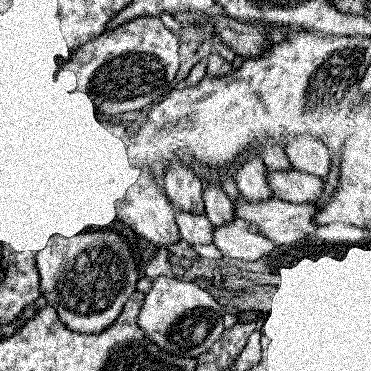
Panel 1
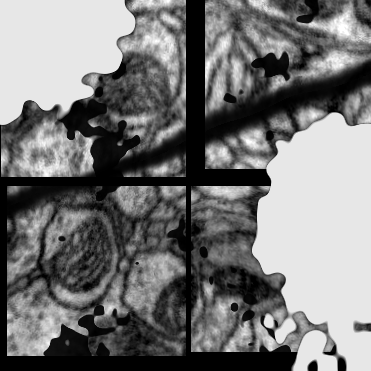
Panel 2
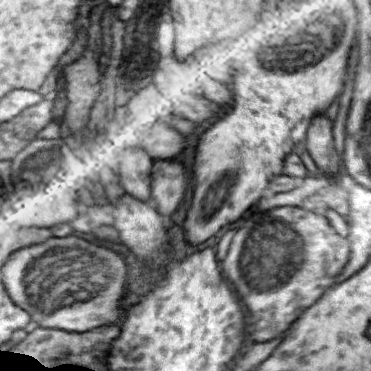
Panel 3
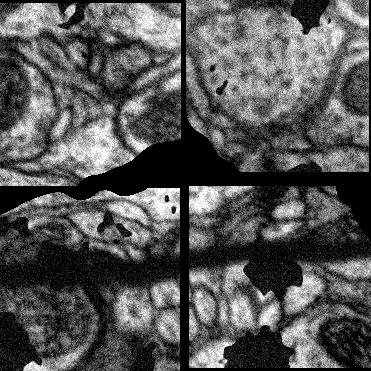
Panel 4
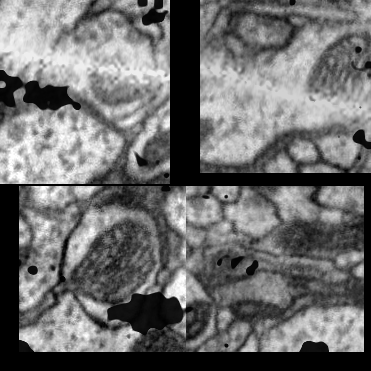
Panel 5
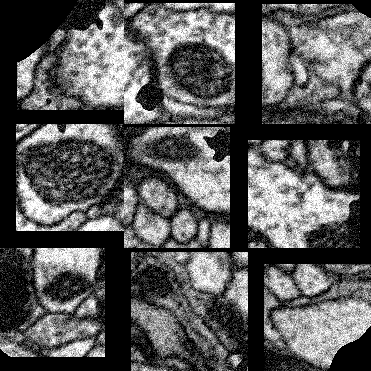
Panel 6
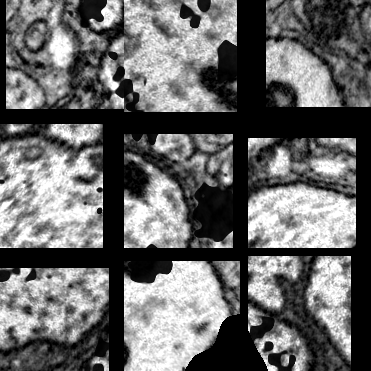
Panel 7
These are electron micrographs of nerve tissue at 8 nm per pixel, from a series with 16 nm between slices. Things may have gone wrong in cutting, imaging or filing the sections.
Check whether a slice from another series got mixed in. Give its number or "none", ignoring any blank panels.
7

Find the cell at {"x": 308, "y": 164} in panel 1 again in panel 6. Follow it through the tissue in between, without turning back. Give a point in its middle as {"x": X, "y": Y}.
{"x": 311, "y": 280}

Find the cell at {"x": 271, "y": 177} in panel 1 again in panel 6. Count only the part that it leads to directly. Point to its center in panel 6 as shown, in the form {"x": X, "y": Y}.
{"x": 275, "y": 278}

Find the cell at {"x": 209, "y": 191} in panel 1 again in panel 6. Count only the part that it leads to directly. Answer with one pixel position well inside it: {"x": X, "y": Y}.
{"x": 184, "y": 225}

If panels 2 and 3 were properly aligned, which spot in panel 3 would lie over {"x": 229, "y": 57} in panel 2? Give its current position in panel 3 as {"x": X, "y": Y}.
{"x": 303, "y": 179}

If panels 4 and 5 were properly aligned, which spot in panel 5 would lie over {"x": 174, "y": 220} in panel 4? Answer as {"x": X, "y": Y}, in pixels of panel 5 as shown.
{"x": 279, "y": 322}

